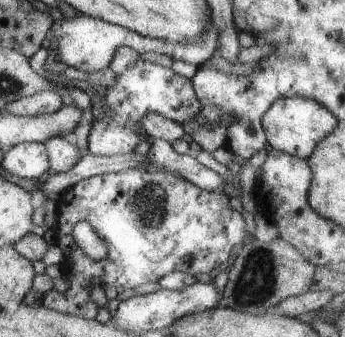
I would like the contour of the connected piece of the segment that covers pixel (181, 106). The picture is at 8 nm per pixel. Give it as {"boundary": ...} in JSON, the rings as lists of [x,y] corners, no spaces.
{"boundary":[[[142,58],[134,62],[127,70],[118,74],[115,84],[108,88],[106,93],[107,95],[104,99],[108,104],[108,109],[105,110],[104,121],[93,121],[88,135],[88,149],[95,156],[115,156],[116,154],[124,155],[134,152],[141,141],[137,133],[142,131],[140,129],[141,119],[146,114],[156,112],[172,121],[182,123],[192,119],[203,106],[196,97],[191,79],[178,75],[171,67],[167,68]]]}

